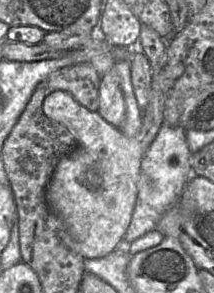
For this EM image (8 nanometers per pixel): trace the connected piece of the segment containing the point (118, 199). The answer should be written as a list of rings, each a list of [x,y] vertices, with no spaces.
[[[142,24],[138,48],[150,61],[152,83],[142,127],[134,137],[124,135],[98,112],[81,106],[67,92],[53,92],[43,101],[44,114],[68,127],[77,139],[77,146],[55,167],[46,189],[46,201],[51,212],[63,222],[63,242],[84,258],[102,258],[116,250],[131,222],[138,196],[141,162],[164,123],[167,93],[162,91],[158,75],[167,64],[167,45],[158,32]]]

